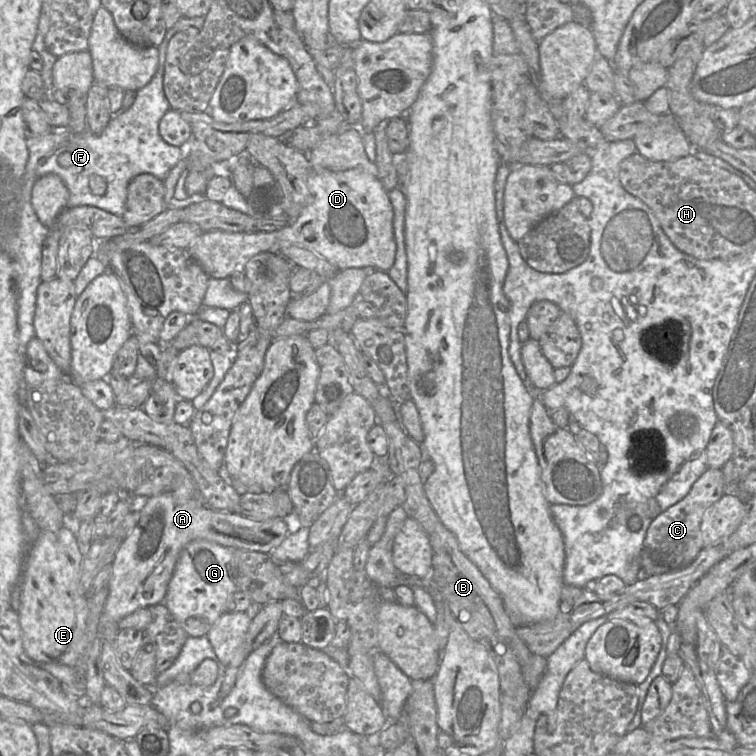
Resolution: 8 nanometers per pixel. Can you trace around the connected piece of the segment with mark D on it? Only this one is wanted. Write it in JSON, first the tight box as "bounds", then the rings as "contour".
{"bounds":[188,169,396,279],"contour":[[[363,169],[346,171],[313,171],[308,180],[310,198],[299,216],[285,227],[272,232],[226,232],[212,230],[203,232],[188,248],[191,257],[203,268],[210,278],[227,279],[255,255],[263,252],[278,253],[281,249],[294,246],[310,250],[325,258],[337,269],[372,267],[388,271],[395,262],[396,241],[394,236],[394,210],[388,191],[378,176]]]}

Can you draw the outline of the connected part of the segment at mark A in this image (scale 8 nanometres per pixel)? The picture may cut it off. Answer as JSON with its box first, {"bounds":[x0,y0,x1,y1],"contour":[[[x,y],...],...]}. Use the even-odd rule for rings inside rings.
{"bounds":[101,492,291,641],"contour":[[[164,492],[141,502],[139,519],[110,564],[109,593],[101,617],[101,641],[115,641],[118,623],[129,614],[163,602],[182,549],[196,539],[231,549],[268,553],[291,533],[285,519],[254,520],[203,506],[189,492]]]}

